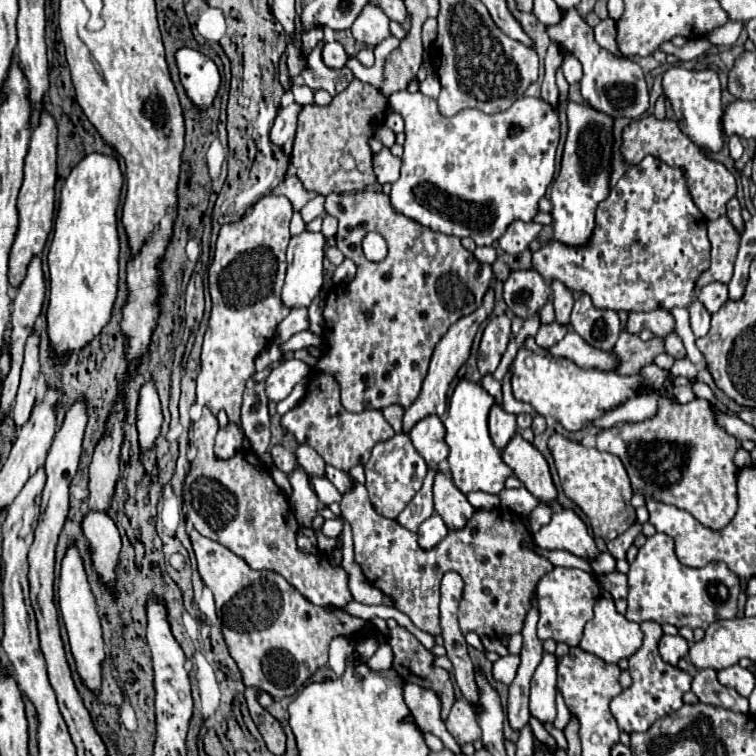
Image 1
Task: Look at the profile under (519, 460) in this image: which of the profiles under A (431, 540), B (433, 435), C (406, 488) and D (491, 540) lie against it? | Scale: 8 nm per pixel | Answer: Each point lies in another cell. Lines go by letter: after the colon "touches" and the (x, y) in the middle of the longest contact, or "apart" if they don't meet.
A: apart
B: apart
C: apart
D: apart

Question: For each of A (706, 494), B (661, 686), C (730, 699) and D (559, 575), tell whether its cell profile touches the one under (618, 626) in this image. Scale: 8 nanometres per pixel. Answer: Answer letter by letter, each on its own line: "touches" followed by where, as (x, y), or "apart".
A: apart
B: touches (642, 641)
C: apart
D: touches (589, 620)

